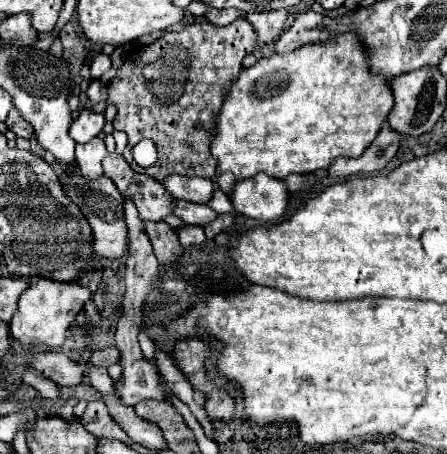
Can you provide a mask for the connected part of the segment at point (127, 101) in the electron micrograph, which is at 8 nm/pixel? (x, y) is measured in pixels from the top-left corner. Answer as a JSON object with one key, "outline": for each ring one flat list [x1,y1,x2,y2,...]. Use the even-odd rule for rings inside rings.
{"outline":[[242,16,234,20,228,26,210,26,202,32,186,34,186,42,182,38,182,32,172,32,168,38,172,38,174,48,166,48,166,34,158,38,156,42,142,46,134,52,130,52,124,60,124,64,118,68,114,80,108,84,108,100,112,100,118,108,118,114,114,118,114,130,122,130,128,134,128,146,124,150,126,162,132,166,134,172,142,172,152,176,154,180,164,180,168,174,182,174,182,176,204,176,214,178,218,160,214,160,210,152,210,144,216,136,216,118,218,112,230,92,232,82,242,72,242,58,246,54,254,52,254,26],[142,138,150,138,158,148,158,160,150,168,140,168,132,160,132,146,140,142]]}

